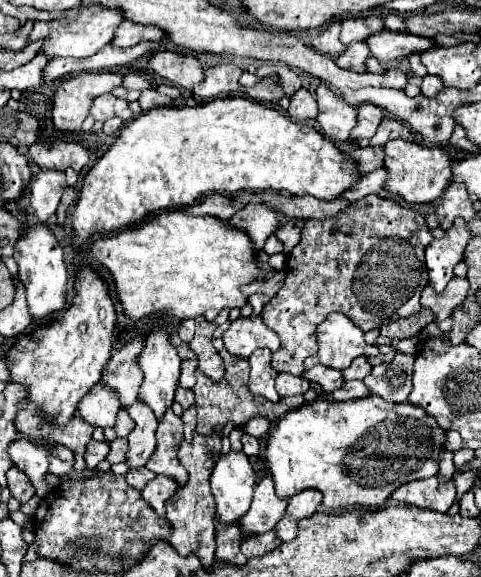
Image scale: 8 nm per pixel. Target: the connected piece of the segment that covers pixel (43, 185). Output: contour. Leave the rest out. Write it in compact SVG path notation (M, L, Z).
M39 171L35 181L31 183L31 207L33 215L39 223L47 223L61 201L65 189L65 173L63 171Z

